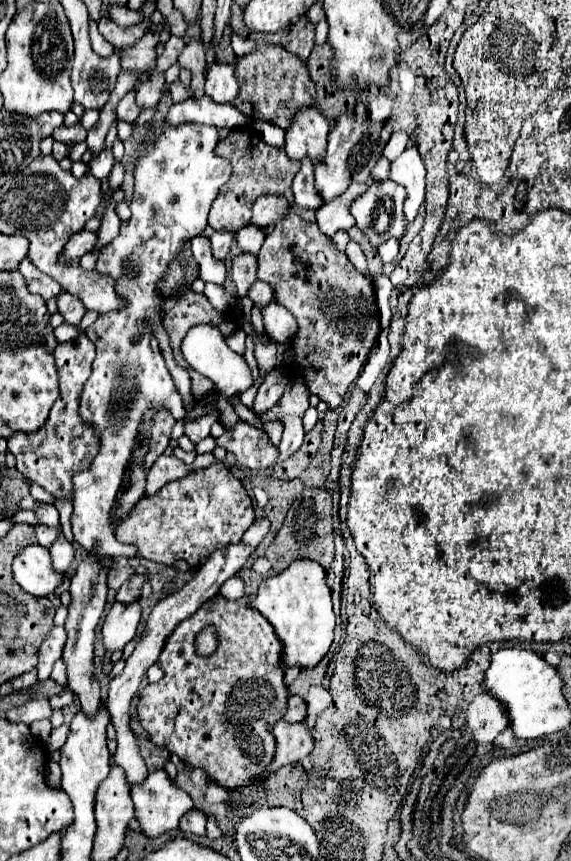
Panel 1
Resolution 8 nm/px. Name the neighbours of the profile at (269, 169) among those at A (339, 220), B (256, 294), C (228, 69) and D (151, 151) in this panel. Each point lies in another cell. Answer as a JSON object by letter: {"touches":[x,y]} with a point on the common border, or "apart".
{"A":"apart","B":"apart","C":"apart","D":{"touches":[224,183]}}

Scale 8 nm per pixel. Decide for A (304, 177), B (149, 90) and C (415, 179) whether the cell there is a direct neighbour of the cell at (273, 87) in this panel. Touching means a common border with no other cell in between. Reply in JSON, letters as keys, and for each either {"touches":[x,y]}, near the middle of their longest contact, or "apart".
{"A":"apart","B":"apart","C":"apart"}

